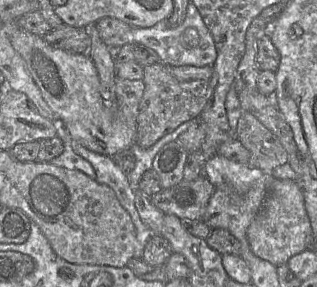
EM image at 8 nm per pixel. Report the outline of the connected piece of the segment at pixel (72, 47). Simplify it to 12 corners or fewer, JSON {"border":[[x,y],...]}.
{"border":[[63,23],[43,36],[51,46],[88,55],[85,28]]}

